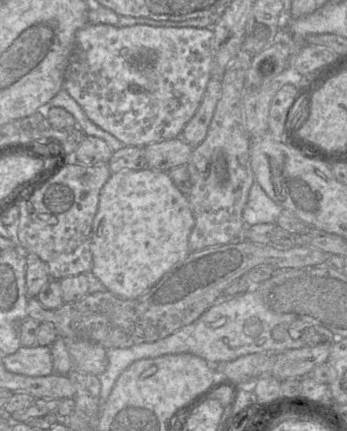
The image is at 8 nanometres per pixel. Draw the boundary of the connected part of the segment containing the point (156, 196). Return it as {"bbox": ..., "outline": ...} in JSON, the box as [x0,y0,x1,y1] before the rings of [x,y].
{"bbox":[90,168,195,299],"outline":[[[146,168],[141,170],[121,170],[117,173],[111,174],[110,178],[100,191],[98,210],[92,223],[90,249],[93,257],[93,266],[91,272],[103,283],[106,290],[115,296],[122,299],[137,298],[153,287],[162,278],[162,276],[170,271],[177,263],[185,260],[190,253],[188,240],[194,225],[195,218],[191,211],[187,196],[178,190],[167,172]]]}

